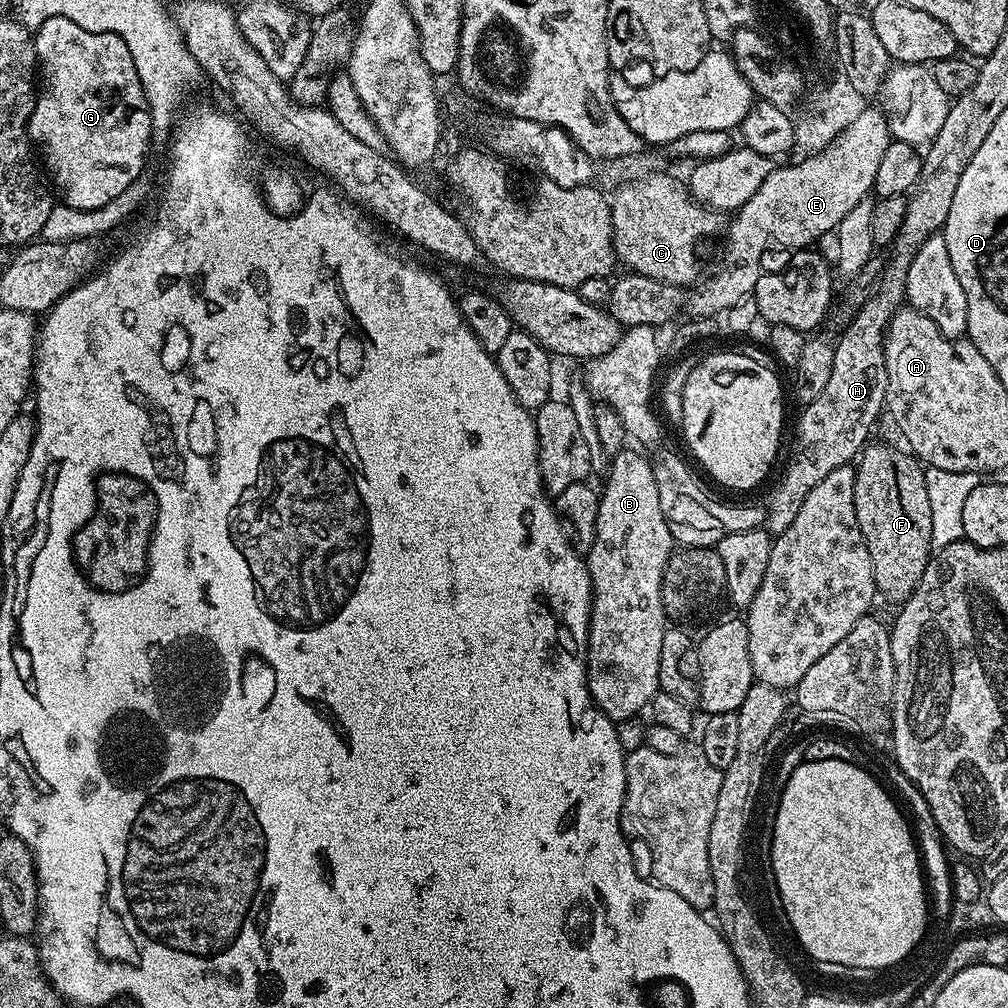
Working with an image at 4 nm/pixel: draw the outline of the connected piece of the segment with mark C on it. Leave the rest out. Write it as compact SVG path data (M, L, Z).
M652 172L641 180L632 180L624 184L616 193L611 193L612 206L612 245L616 251L616 259L625 264L629 273L661 280L664 284L685 286L692 279L695 281L701 275L700 264L696 261L696 247L700 240L707 236L721 235L726 224L725 213L709 210L703 204L692 199L688 189L680 184L668 172Z

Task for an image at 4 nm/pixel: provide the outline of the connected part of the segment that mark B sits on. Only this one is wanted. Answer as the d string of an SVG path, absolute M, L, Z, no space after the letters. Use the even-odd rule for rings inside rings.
M626 446L611 457L606 473L604 488L600 492L600 505L598 506L598 522L596 523L596 537L586 553L586 563L590 582L592 583L592 613L588 619L588 689L592 695L592 701L601 708L614 722L619 722L631 716L640 716L651 705L654 694L660 691L660 659L662 658L662 638L666 631L666 617L664 603L662 602L662 578L674 551L674 541L670 534L670 526L662 514L662 505L658 503L658 482L654 482L654 470L652 460L644 457L635 447Z

